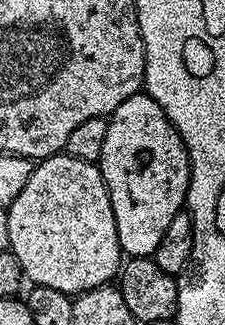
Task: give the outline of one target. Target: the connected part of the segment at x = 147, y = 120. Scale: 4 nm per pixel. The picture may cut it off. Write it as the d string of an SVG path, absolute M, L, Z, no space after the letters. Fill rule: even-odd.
M145 91L124 99L120 107L108 118L108 135L104 135L104 151L100 162L102 178L112 199L112 215L116 219L116 235L127 258L148 257L160 247L164 231L177 213L183 212L186 192L190 186L190 160L186 144L164 115L160 103L156 103Z

